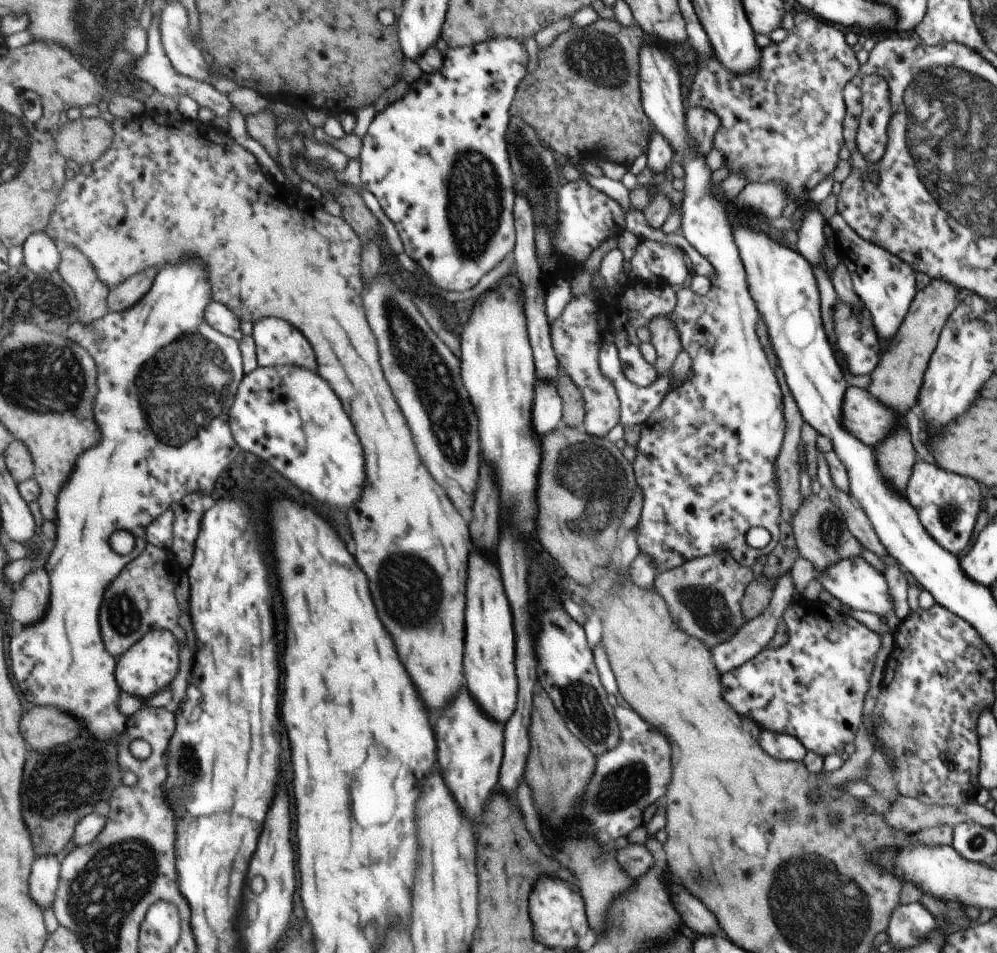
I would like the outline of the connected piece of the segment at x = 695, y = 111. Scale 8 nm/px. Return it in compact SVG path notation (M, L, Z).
M691 107L687 111L686 124L691 142L699 154L705 156L713 147L713 136L720 127L718 116L703 107Z

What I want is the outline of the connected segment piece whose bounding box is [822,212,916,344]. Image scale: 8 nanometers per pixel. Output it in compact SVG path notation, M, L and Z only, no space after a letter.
M834 213L826 220L823 226L823 232L826 239L826 246L834 250L839 262L843 263L850 274L853 292L859 297L863 306L870 312L871 320L874 323L875 332L878 334L879 341L882 344L890 340L899 328L903 317L908 311L909 305L915 296L915 281L914 272L908 264L899 260L897 256L887 252L881 246L873 244L872 242L863 240L856 232L853 232L847 223L841 218L839 213Z

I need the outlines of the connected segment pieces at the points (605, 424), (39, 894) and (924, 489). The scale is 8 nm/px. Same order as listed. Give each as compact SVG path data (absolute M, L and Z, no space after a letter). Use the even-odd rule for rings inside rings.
M575 295L563 307L562 313L548 325L550 343L558 365L579 389L584 404L582 427L588 435L605 438L607 432L620 421L620 402L612 382L603 376L598 367L601 340L597 332L597 306L591 295Z
M45 855L35 860L31 874L31 896L45 910L57 900L62 874L62 864L55 855Z
M920 460L910 472L904 496L915 508L922 527L939 546L955 556L967 548L981 502L981 490L976 480L947 472L935 463Z

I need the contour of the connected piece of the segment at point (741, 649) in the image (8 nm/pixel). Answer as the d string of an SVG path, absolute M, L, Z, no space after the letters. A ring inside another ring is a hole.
M789 572L781 575L776 579L771 591L770 601L762 613L743 623L742 628L735 631L730 639L710 648L710 655L713 657L715 668L718 669L719 674L741 666L741 664L753 658L753 655L756 655L766 646L767 642L771 640L773 632L775 632L775 626L777 626L779 618L782 617L784 608L793 601L792 598L795 594L797 594L797 591L793 586L793 581L791 580Z

